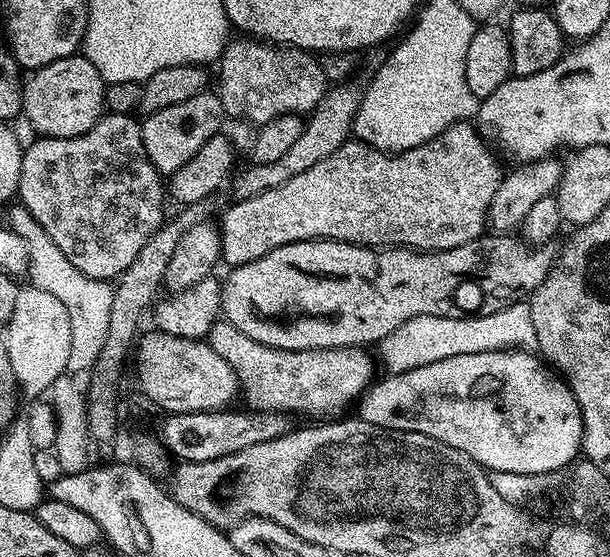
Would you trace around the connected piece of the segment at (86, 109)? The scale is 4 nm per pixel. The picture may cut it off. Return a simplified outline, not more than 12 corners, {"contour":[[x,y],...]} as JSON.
{"contour":[[83,55],[22,85],[22,117],[77,137],[105,112],[106,83]]}

